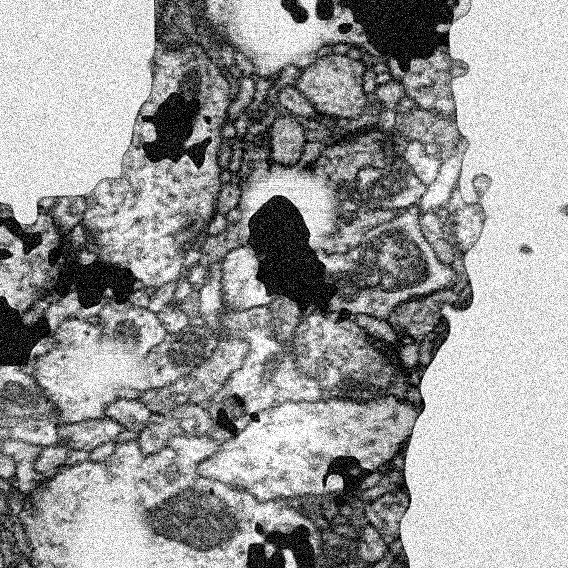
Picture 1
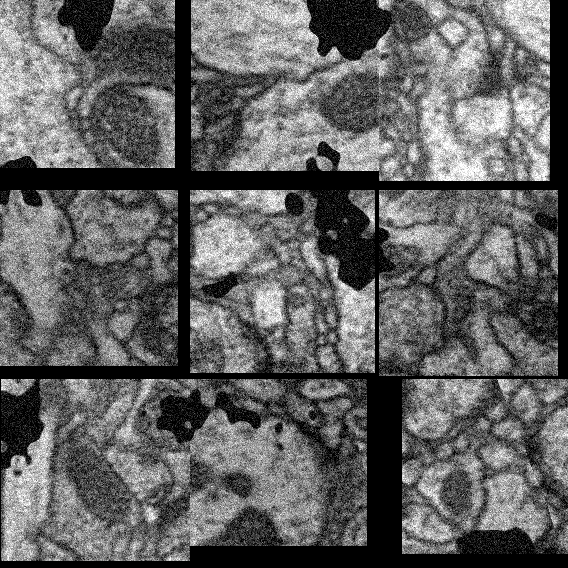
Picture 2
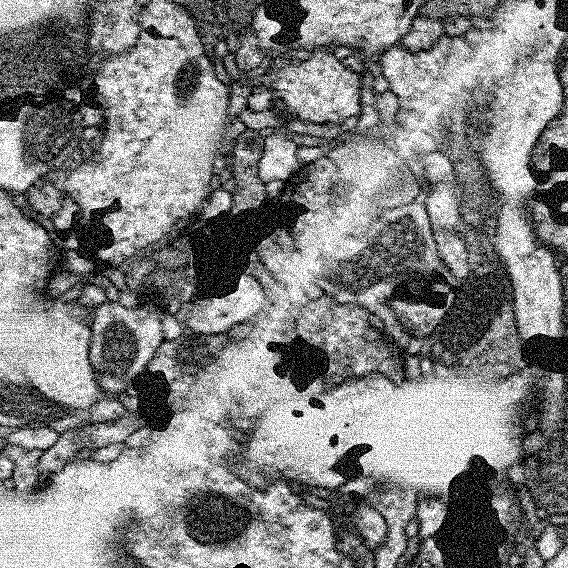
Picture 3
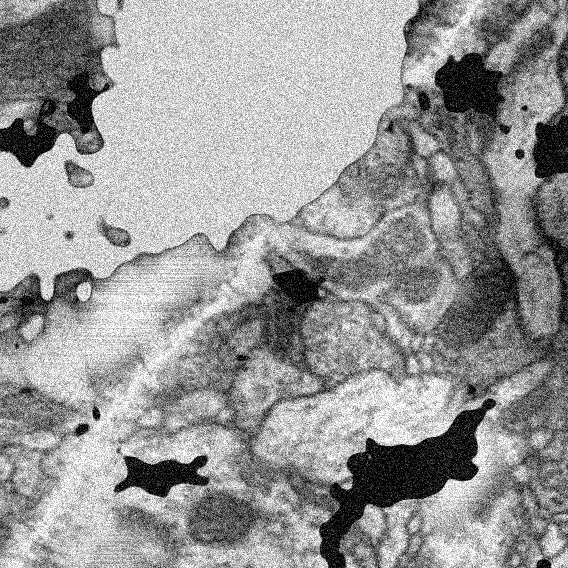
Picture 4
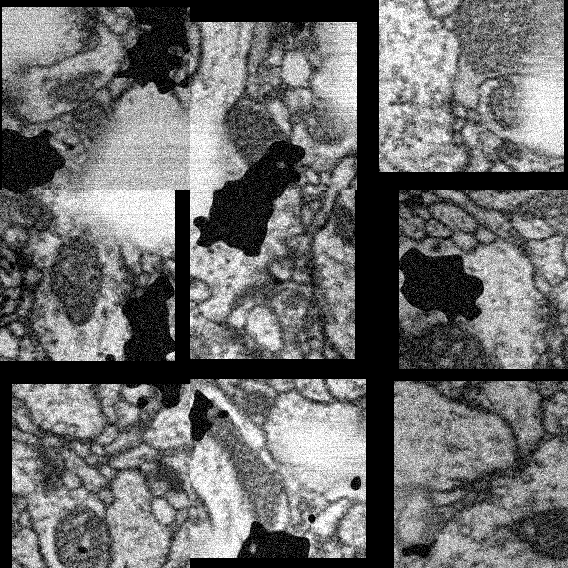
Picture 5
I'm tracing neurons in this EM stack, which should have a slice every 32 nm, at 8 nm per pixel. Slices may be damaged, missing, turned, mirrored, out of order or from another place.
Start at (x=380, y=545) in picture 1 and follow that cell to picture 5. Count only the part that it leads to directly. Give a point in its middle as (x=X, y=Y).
(x=411, y=523)

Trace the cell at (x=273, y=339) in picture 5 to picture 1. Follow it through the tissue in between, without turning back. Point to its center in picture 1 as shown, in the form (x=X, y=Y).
(x=287, y=137)

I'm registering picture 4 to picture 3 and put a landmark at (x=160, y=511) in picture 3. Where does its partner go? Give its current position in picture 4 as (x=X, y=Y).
(x=163, y=510)

